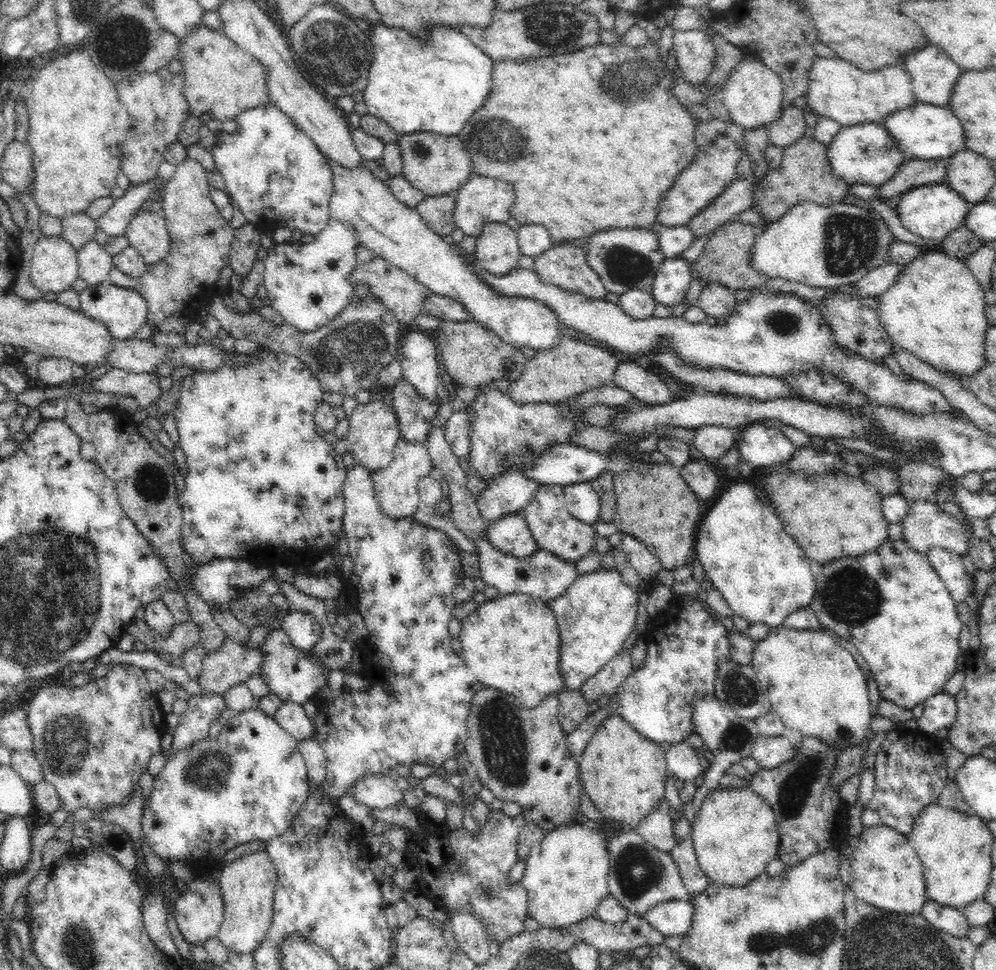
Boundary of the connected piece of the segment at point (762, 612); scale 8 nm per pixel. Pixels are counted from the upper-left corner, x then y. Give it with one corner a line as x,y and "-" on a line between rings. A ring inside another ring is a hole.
750,483
730,484
720,492
720,496
698,526
694,546
694,556
701,562
705,576
712,582
714,589
720,592
734,615
742,616
750,623
777,627
782,625
788,615
800,608
806,608
814,600
816,581
810,570
810,560
784,531
775,509
760,501

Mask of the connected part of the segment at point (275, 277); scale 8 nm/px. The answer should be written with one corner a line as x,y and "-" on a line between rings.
329,218
326,228
314,234
314,241
296,245
294,243
278,243
276,248
267,250
268,255
263,260
263,285
267,297
282,318
302,332
312,332
321,326
326,326
337,314
340,314
355,298
353,282
349,280
350,273
359,262
356,259
356,246
360,246
355,230
337,218

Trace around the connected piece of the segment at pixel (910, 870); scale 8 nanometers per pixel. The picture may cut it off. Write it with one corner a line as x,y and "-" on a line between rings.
886,825
863,826
856,847
848,855
852,868
849,889
856,898
885,911
921,912
928,900
923,864
905,834

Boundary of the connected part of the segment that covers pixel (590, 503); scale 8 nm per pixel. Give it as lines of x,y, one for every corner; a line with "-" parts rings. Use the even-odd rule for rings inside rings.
589,482
564,486
564,495
566,509
571,516
591,526
595,526
600,521
600,499

